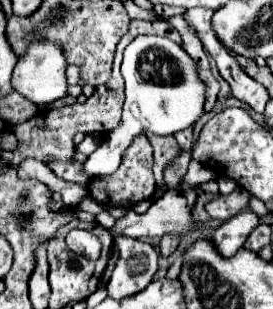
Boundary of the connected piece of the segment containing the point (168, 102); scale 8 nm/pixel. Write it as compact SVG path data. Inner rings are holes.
M137 36L125 48L121 74L125 78L125 94L127 94L125 104L123 104L123 116L121 116L119 126L113 128L111 132L107 132L101 146L83 164L83 172L87 176L113 174L119 168L125 150L131 146L131 142L139 134L145 134L147 130L151 130L153 134L169 136L169 134L175 134L179 130L185 130L185 128L193 126L205 112L203 106L205 106L207 84L199 76L197 62L177 42L173 42L169 38L163 38L163 36ZM149 50L161 50L165 56L169 56L175 62L175 72L181 78L177 84L167 84L167 82L155 78L153 68L147 62L147 52Z

